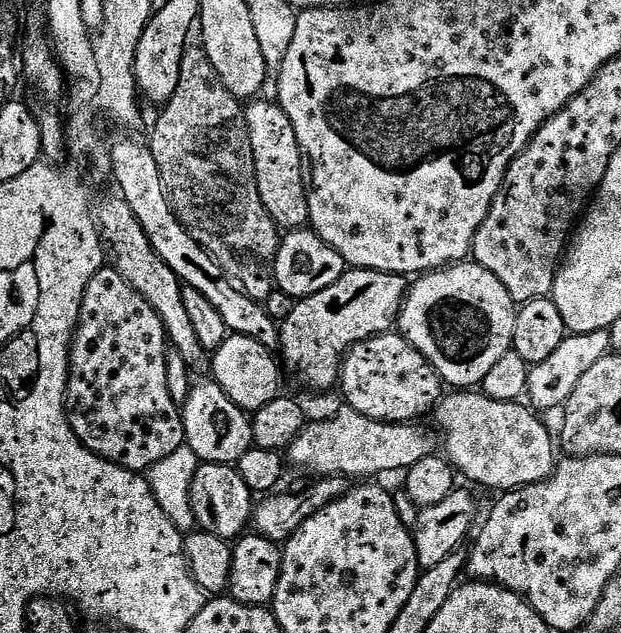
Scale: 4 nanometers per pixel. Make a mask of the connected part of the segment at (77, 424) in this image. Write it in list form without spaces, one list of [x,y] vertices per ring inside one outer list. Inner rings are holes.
[[[99,269],[87,284],[71,342],[65,402],[71,430],[86,449],[132,473],[143,473],[184,445],[181,409],[169,395],[168,352],[167,333],[157,311],[153,311],[145,298],[121,279],[116,269]]]

